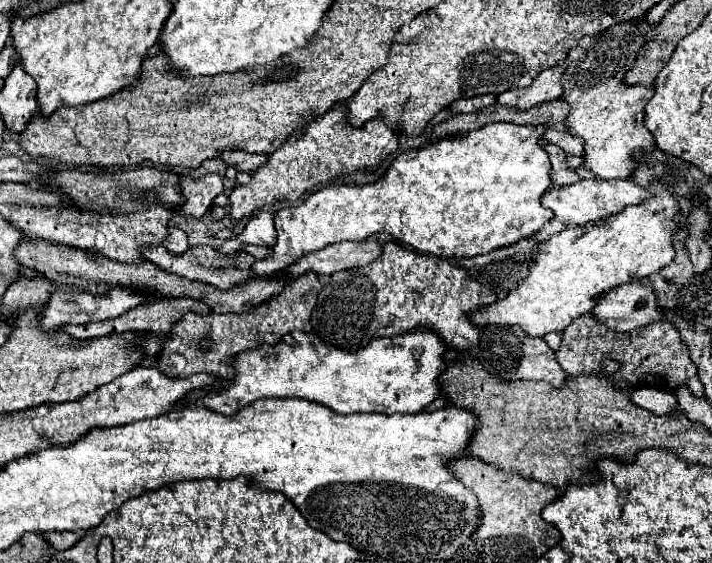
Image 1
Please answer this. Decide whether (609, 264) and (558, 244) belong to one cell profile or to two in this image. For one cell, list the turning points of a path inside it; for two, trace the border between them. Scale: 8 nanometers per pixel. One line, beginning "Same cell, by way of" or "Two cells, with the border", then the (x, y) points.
Same cell, by way of (583, 257)

